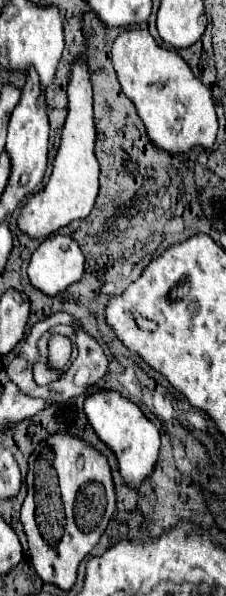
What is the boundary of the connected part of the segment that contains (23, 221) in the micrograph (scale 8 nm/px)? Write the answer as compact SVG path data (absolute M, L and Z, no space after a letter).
M82 54L78 60L72 62L66 92L68 92L68 116L62 128L62 142L54 158L52 174L46 186L22 206L20 216L16 220L18 230L30 238L46 238L58 232L60 228L64 228L66 224L70 224L72 220L86 218L98 196L100 164L94 156L96 128L94 128L94 114L92 114L92 82L86 64L86 54Z

